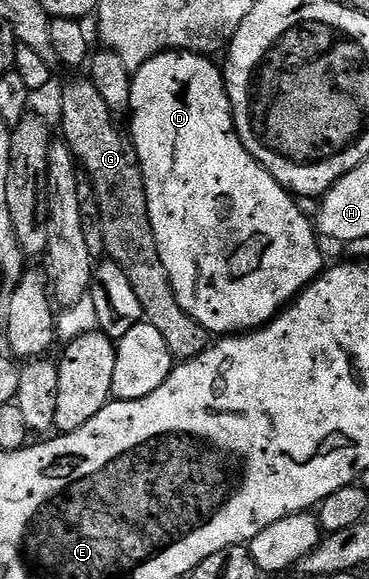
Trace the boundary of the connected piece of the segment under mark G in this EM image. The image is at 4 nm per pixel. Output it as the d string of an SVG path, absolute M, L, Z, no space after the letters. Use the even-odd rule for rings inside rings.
M91 81L75 82L64 92L61 138L71 149L86 179L93 183L93 202L94 205L99 205L97 213L103 233L103 248L106 257L117 263L121 272L125 272L125 276L129 276L129 284L133 284L133 292L137 292L137 300L141 300L143 305L144 319L165 336L173 358L179 362L188 362L191 358L198 358L201 352L205 352L213 338L205 327L197 324L193 316L189 316L189 312L185 312L185 308L181 308L181 304L177 304L177 296L171 287L169 272L165 272L165 264L161 264L161 256L157 252L157 240L153 236L153 224L149 220L145 180L139 167L135 143L125 133L124 127L123 130L119 127L119 122L120 119L109 108L109 104L105 104L101 92L97 92L97 88Z

